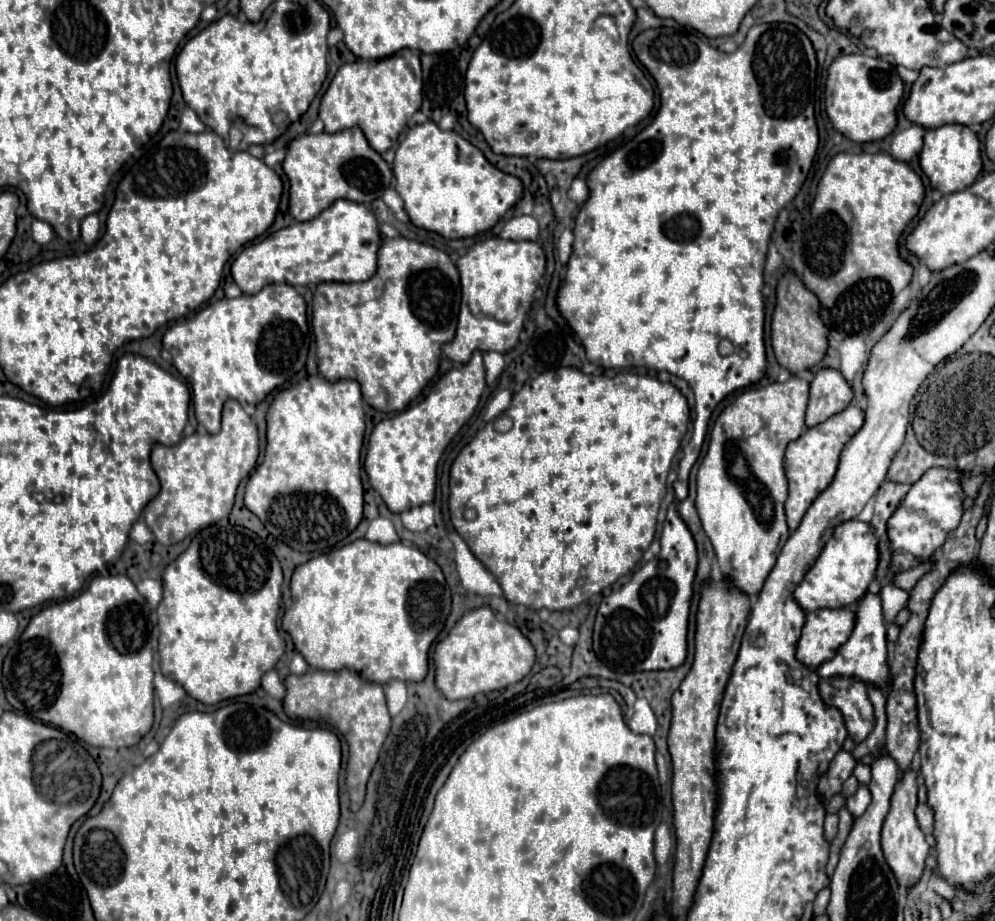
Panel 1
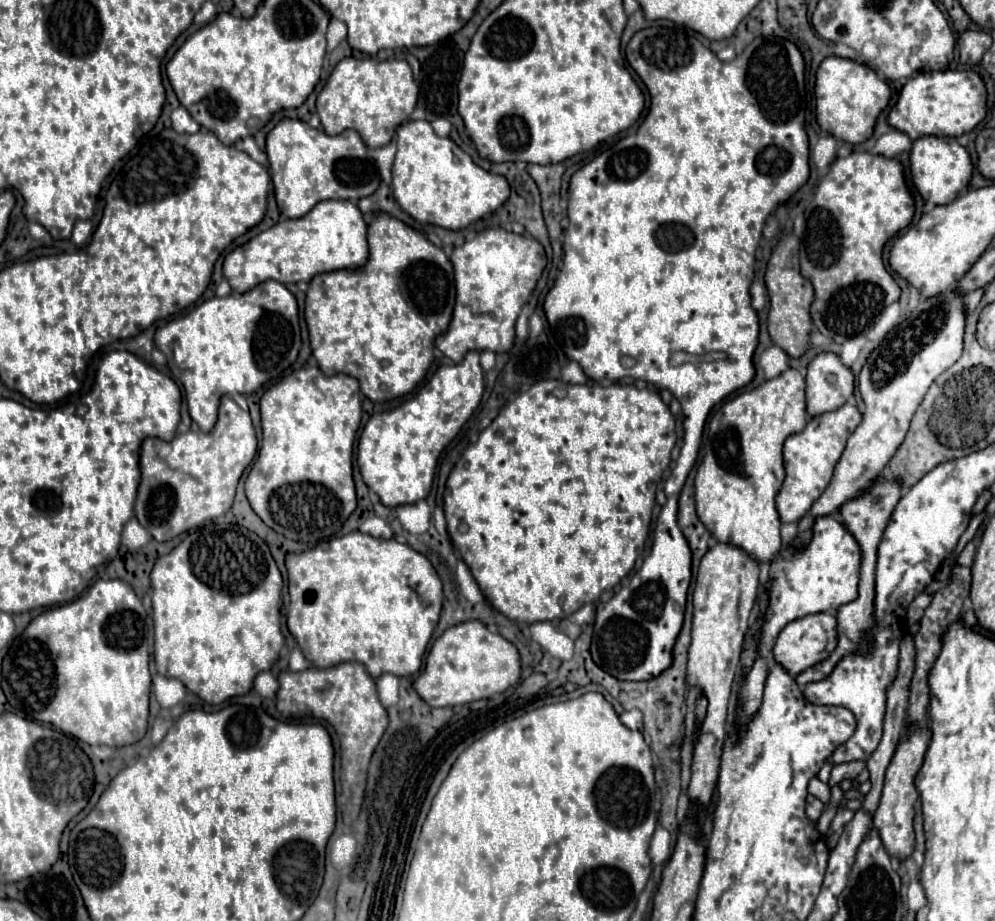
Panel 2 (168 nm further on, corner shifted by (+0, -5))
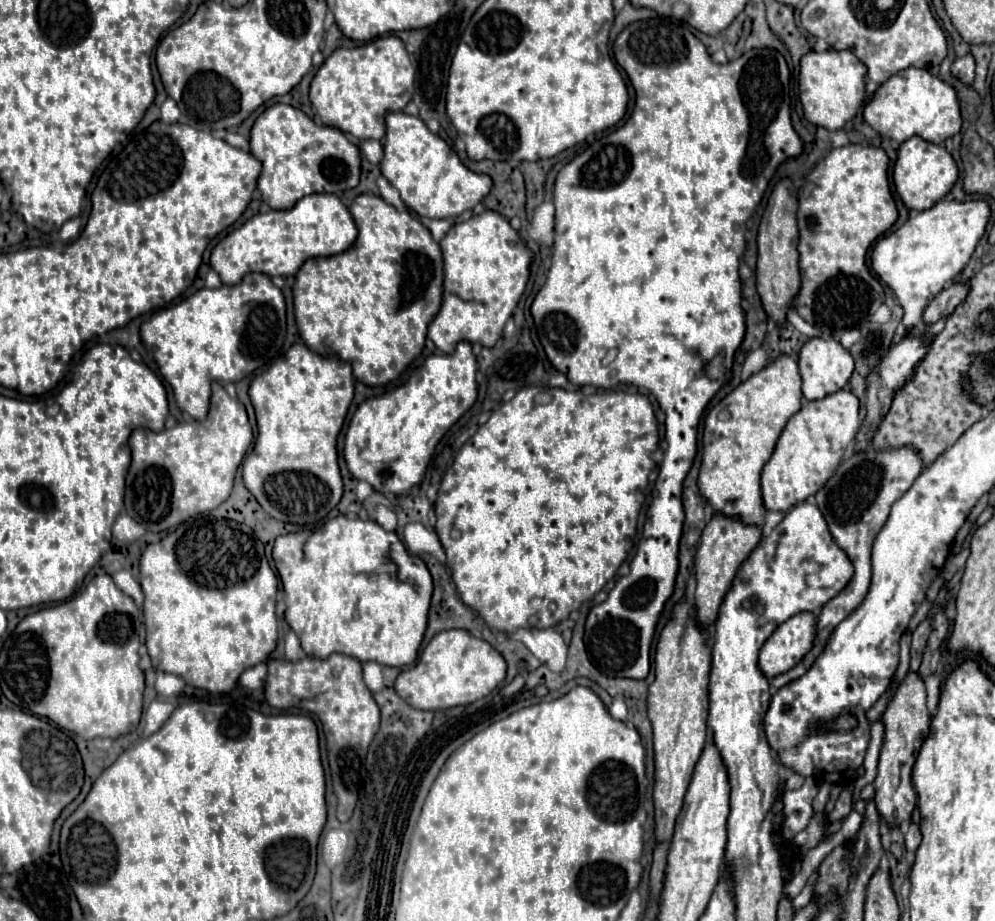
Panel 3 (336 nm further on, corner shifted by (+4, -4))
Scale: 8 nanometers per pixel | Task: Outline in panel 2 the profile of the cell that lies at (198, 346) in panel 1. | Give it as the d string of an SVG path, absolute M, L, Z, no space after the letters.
M266 280L244 294L228 294L224 298L214 296L204 300L184 316L168 320L156 330L154 344L162 354L166 354L168 368L184 386L190 418L200 426L200 430L208 432L216 424L218 402L224 394L252 394L262 384L280 378L296 360L300 348L298 304L284 284Z

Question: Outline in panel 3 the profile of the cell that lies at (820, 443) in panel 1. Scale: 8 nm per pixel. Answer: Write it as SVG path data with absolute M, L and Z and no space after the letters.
M842 389L818 401L808 401L784 427L770 461L762 471L762 499L768 511L786 513L796 503L806 501L824 487L840 465L848 445L860 427L858 399L850 389Z

